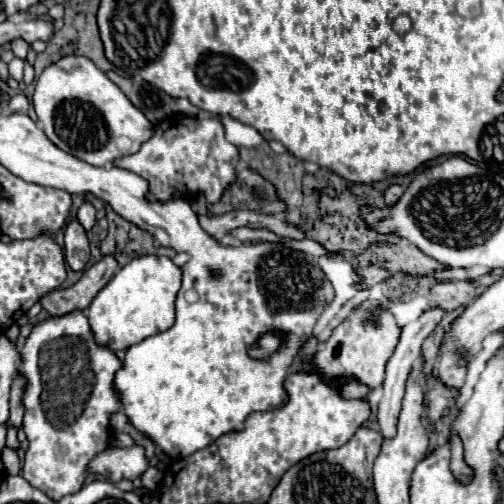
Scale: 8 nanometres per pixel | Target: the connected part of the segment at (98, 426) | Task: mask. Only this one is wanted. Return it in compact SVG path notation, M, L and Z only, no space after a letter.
M70 311L68 315L48 317L34 325L20 349L18 375L26 379L22 403L24 403L24 433L28 439L28 451L22 467L22 477L36 489L44 491L50 499L60 501L64 495L80 491L88 477L88 463L106 451L110 445L110 415L120 411L120 395L114 389L114 375L122 367L122 361L108 347L94 341L92 329L84 311Z

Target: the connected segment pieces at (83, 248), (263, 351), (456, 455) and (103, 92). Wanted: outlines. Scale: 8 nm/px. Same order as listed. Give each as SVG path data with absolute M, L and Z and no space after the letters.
M78 221L66 225L64 231L64 257L72 271L82 271L90 259L90 245L86 239L86 231Z
M268 333L268 335L264 335L264 337L258 341L258 347L252 349L250 355L252 355L252 357L258 357L258 359L268 357L272 351L276 351L276 349L280 347L280 343L282 343L282 339L280 339L278 335Z
M452 437L450 447L452 447L452 471L454 471L454 477L458 481L462 481L462 483L468 483L470 475L472 475L472 469L462 459L462 441L458 437Z
M68 55L46 67L36 81L32 105L46 137L90 165L102 167L118 157L132 155L152 137L152 123L88 57Z

